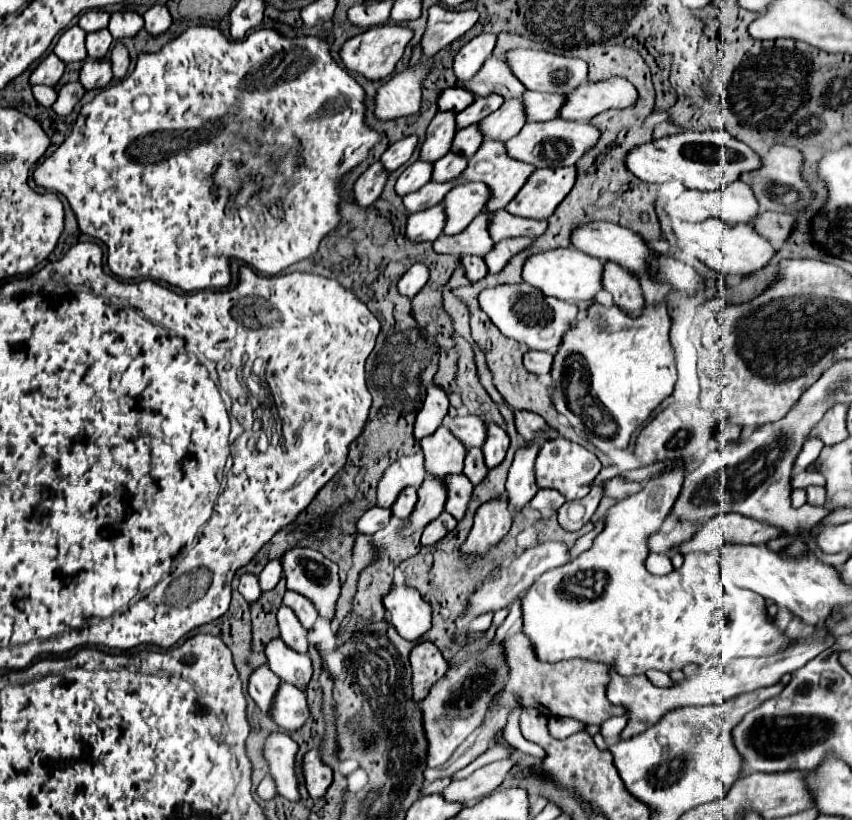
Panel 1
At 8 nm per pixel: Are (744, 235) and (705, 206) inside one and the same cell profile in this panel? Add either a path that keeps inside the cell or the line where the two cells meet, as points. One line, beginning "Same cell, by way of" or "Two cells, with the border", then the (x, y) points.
Two cells, with the border (671, 221), (683, 220), (696, 223), (710, 218), (719, 218), (723, 223), (730, 226), (739, 223), (750, 224)

